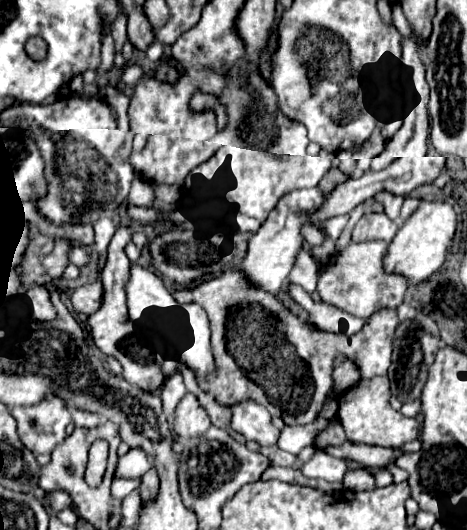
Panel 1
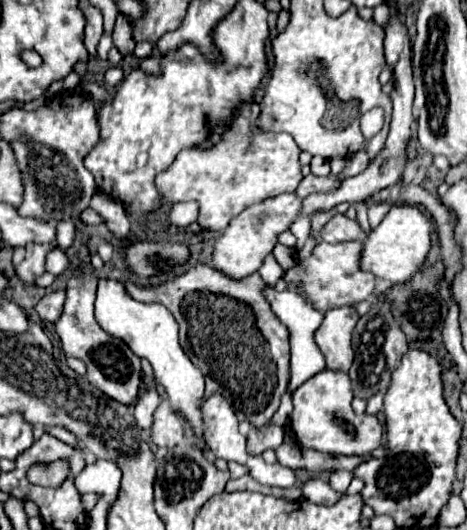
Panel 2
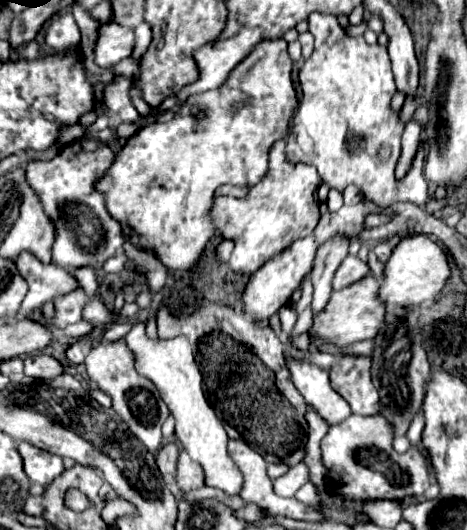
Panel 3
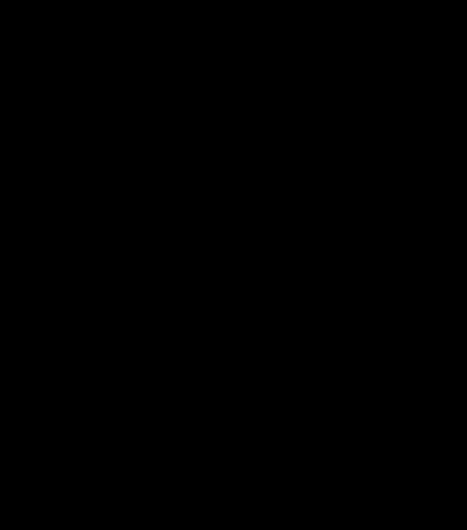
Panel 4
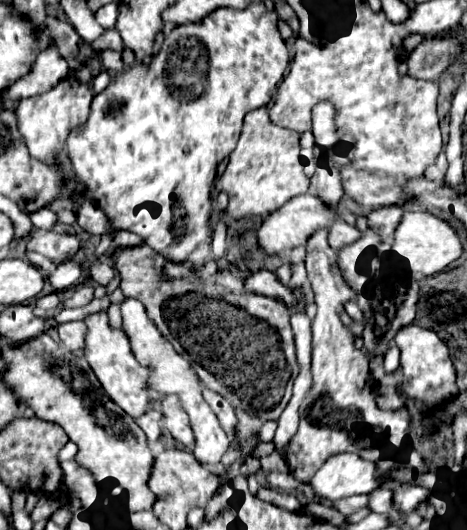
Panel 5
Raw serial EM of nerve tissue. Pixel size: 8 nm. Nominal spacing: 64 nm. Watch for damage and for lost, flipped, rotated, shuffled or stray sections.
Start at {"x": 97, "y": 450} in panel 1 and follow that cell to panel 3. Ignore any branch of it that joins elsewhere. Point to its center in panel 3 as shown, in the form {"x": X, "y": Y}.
{"x": 76, "y": 500}

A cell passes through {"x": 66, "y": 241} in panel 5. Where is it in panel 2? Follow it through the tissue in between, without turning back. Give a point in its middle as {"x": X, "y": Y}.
{"x": 29, "y": 270}

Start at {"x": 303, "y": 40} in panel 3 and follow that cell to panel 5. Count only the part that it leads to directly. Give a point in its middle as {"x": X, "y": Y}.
{"x": 286, "y": 13}

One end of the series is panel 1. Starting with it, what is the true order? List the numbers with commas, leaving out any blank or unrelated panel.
1, 2, 3, 5

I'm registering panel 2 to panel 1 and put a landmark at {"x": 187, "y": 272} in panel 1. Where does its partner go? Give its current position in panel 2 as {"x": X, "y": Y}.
{"x": 150, "y": 278}

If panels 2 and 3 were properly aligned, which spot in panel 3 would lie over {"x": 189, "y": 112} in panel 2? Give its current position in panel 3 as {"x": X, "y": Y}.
{"x": 217, "y": 157}

